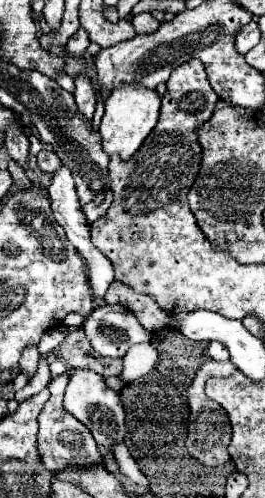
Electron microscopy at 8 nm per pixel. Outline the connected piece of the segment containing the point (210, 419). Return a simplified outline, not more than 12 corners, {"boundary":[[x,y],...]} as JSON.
{"boundary":[[207,360],[187,388],[187,452],[203,466],[227,462],[227,412],[205,396],[229,360]]}

